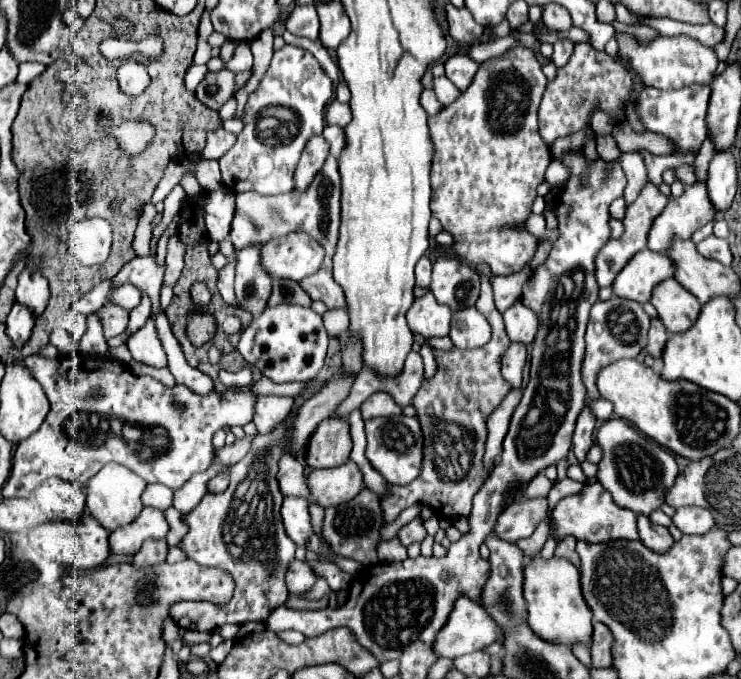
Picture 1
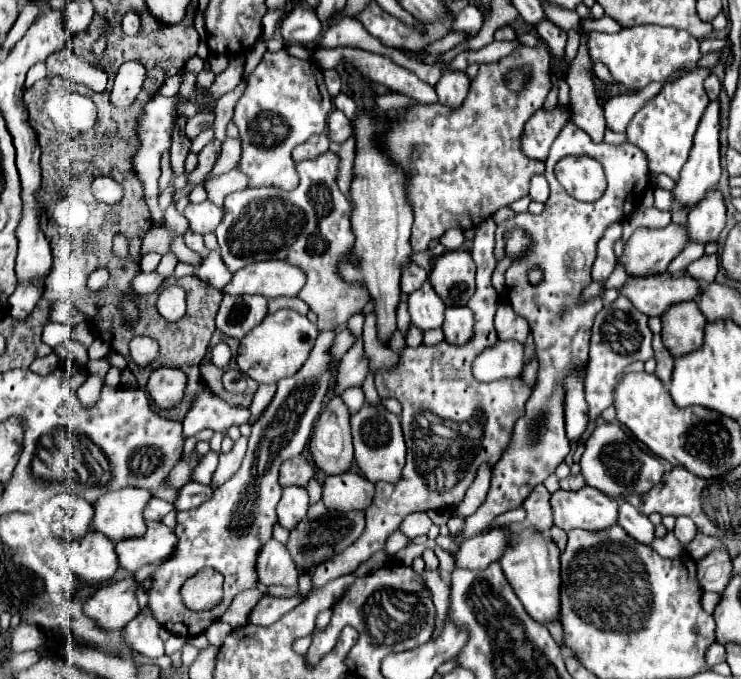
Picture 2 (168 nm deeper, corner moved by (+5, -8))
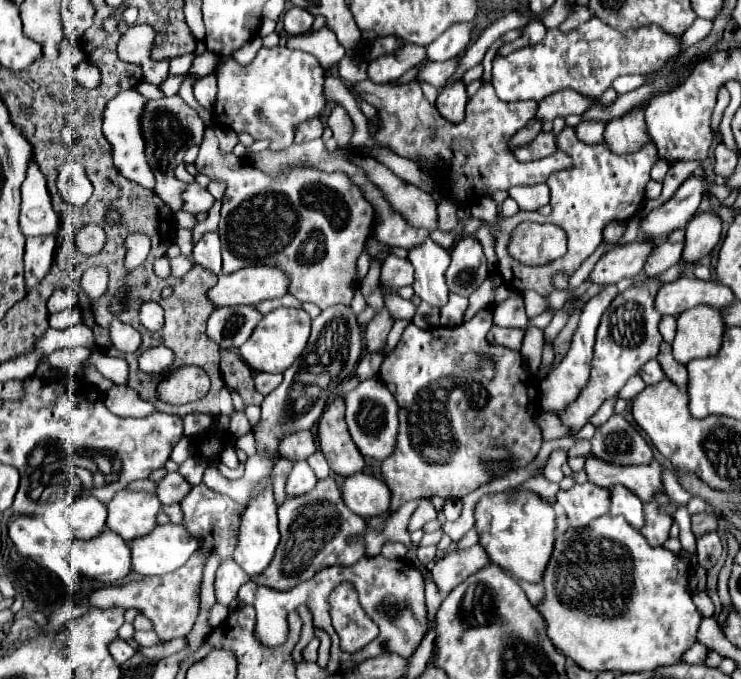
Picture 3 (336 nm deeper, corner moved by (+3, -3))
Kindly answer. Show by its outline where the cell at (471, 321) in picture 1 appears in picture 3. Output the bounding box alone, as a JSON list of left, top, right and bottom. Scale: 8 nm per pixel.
[440,293,468,327]

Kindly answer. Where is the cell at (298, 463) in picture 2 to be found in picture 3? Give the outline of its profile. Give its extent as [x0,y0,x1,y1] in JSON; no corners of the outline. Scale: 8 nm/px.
[280,431,316,463]

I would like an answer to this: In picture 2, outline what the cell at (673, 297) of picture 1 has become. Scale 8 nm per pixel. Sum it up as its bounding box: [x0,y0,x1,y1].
[662,304,706,358]

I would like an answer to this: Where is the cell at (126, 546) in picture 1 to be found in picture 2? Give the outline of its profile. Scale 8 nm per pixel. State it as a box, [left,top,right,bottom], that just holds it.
[116,522,176,574]

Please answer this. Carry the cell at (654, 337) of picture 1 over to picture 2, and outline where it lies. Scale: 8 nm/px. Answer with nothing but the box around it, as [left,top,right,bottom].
[652,334,674,386]

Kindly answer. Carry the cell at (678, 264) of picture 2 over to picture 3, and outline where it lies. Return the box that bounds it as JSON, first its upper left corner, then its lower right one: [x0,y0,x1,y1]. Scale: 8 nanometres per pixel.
[646,241,684,277]

